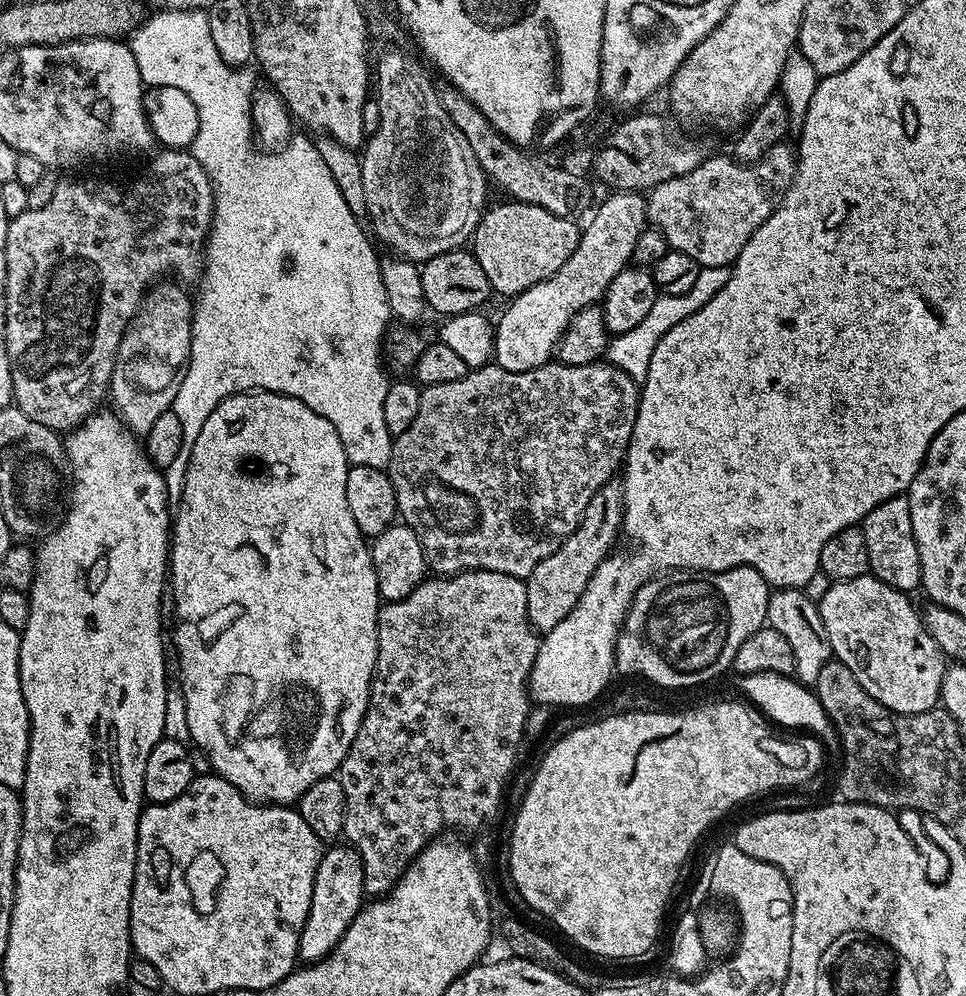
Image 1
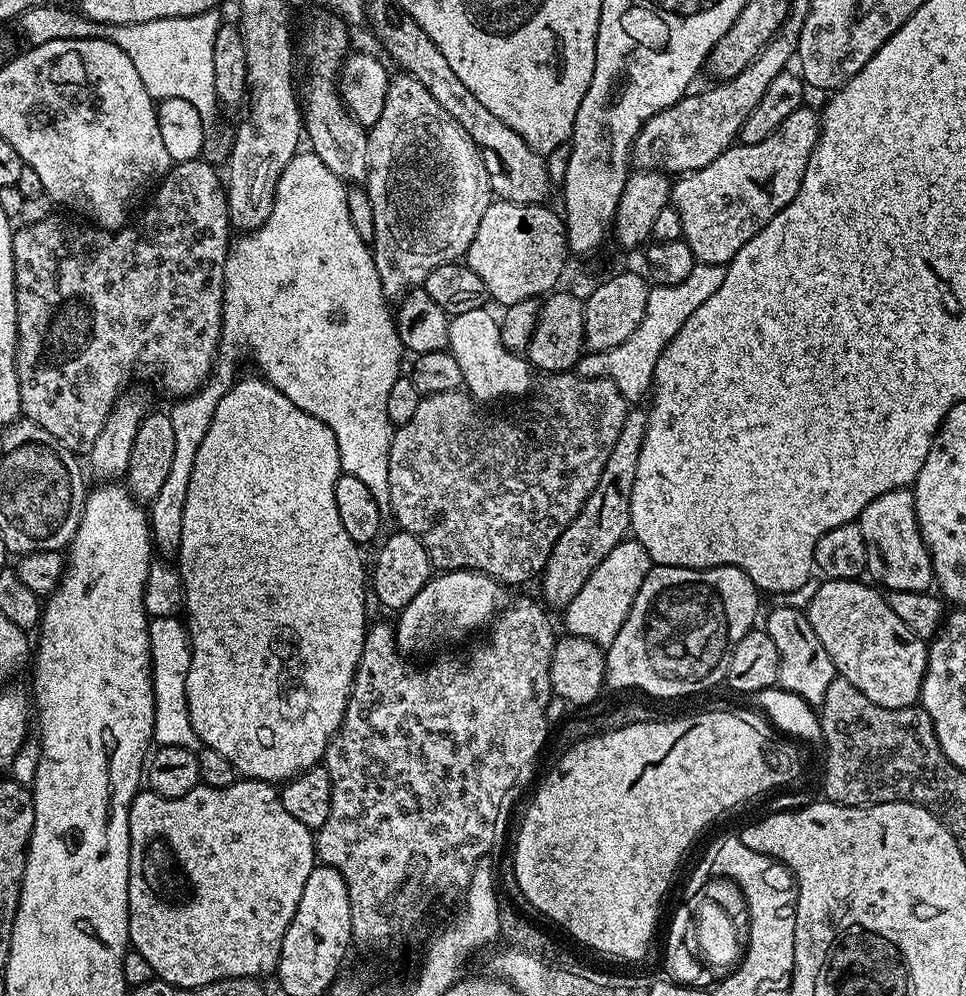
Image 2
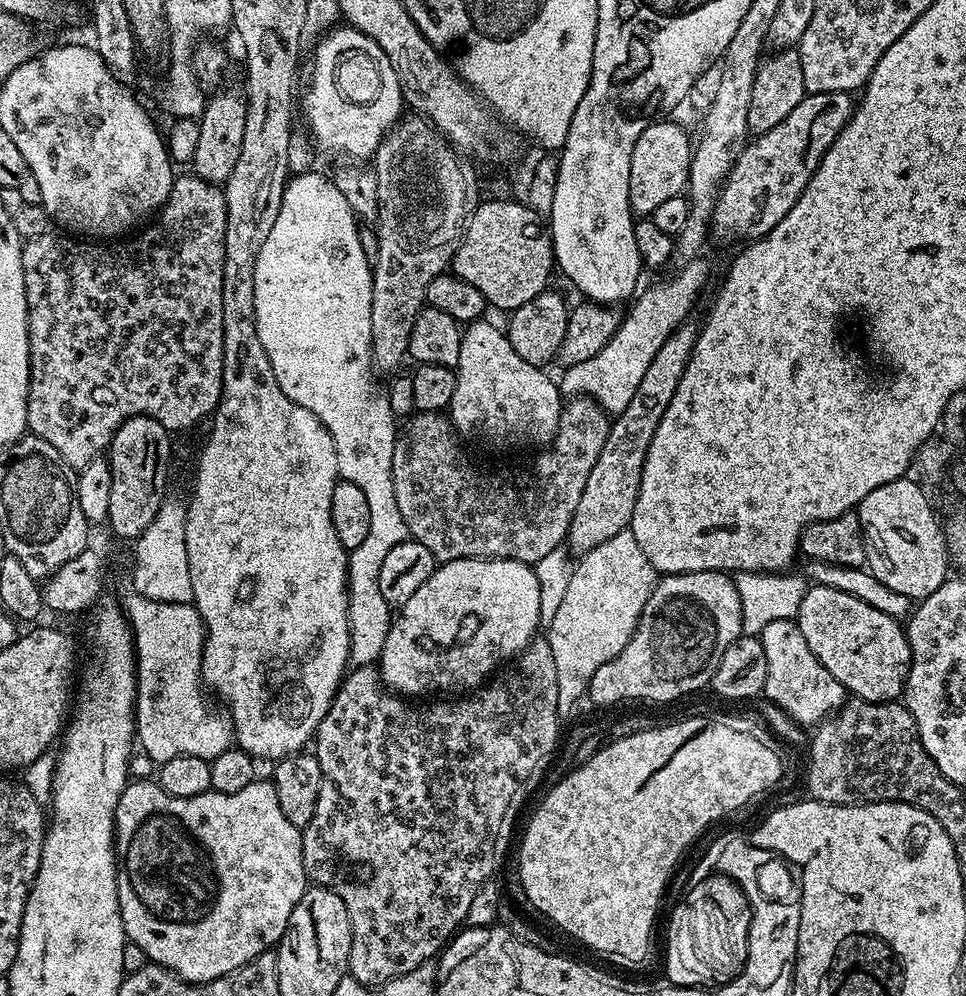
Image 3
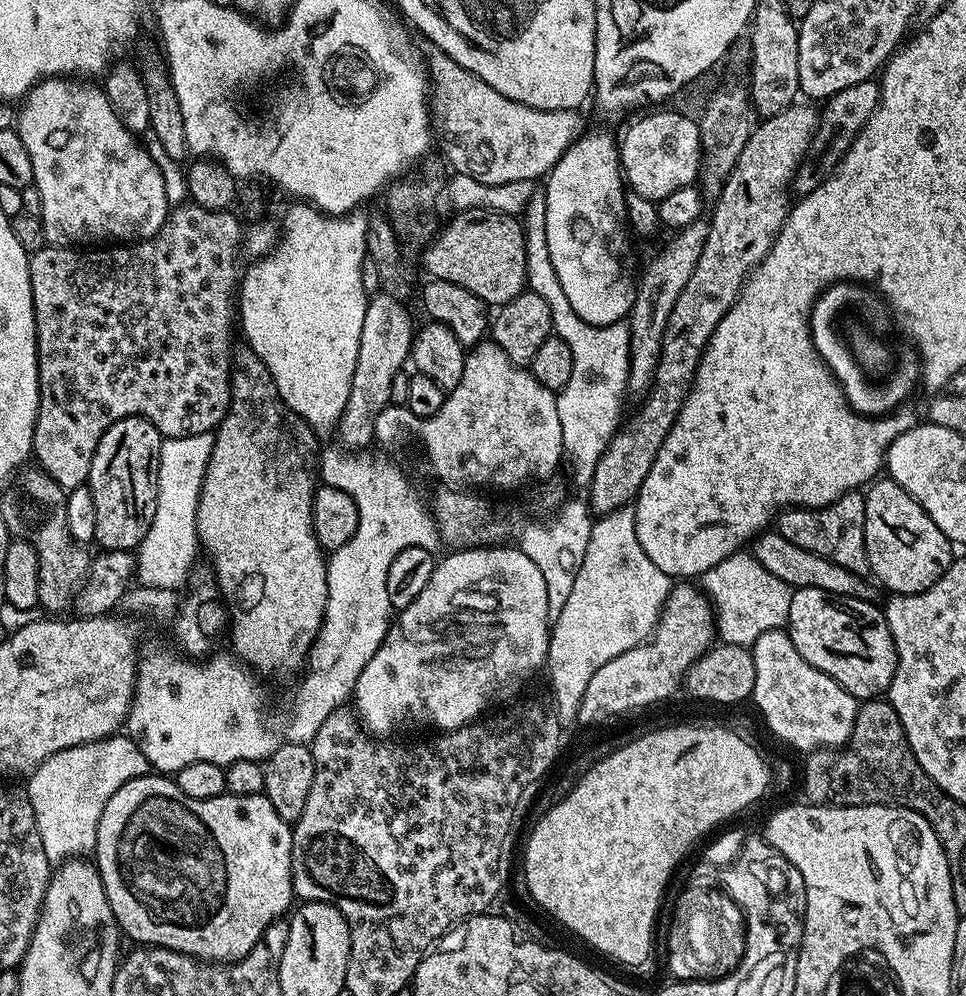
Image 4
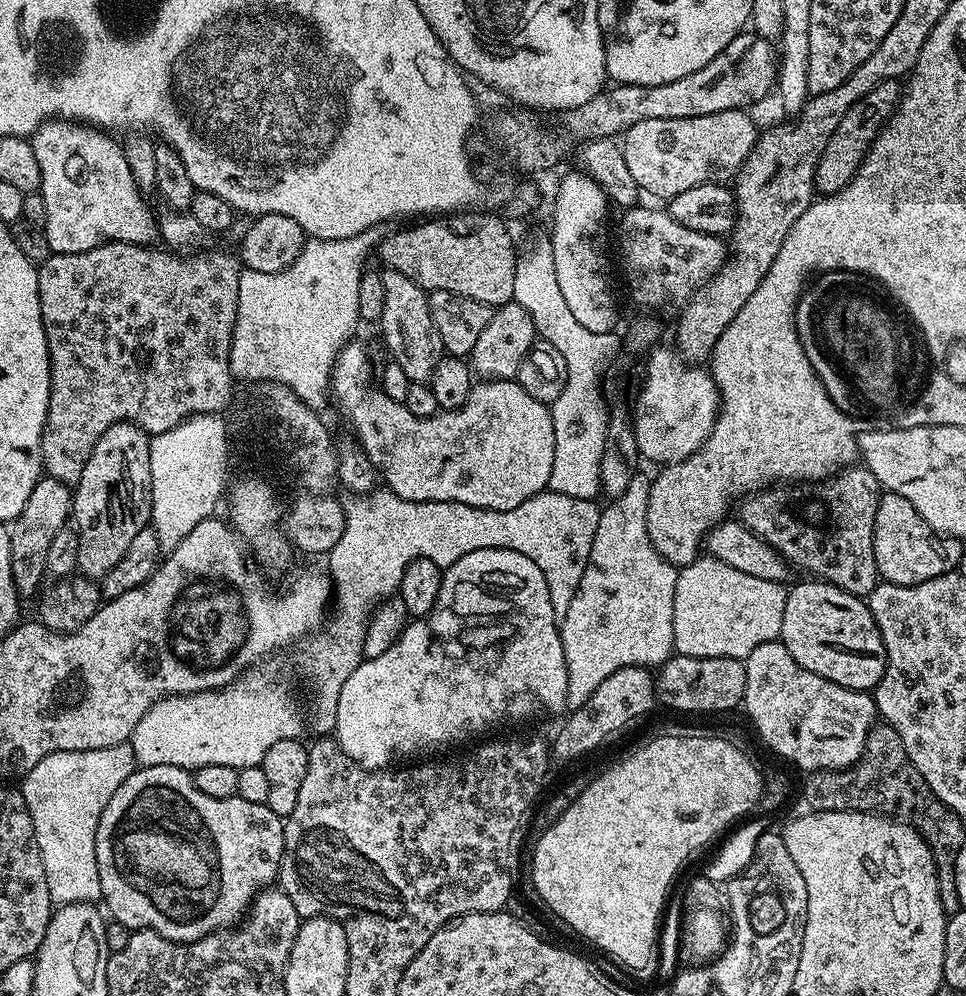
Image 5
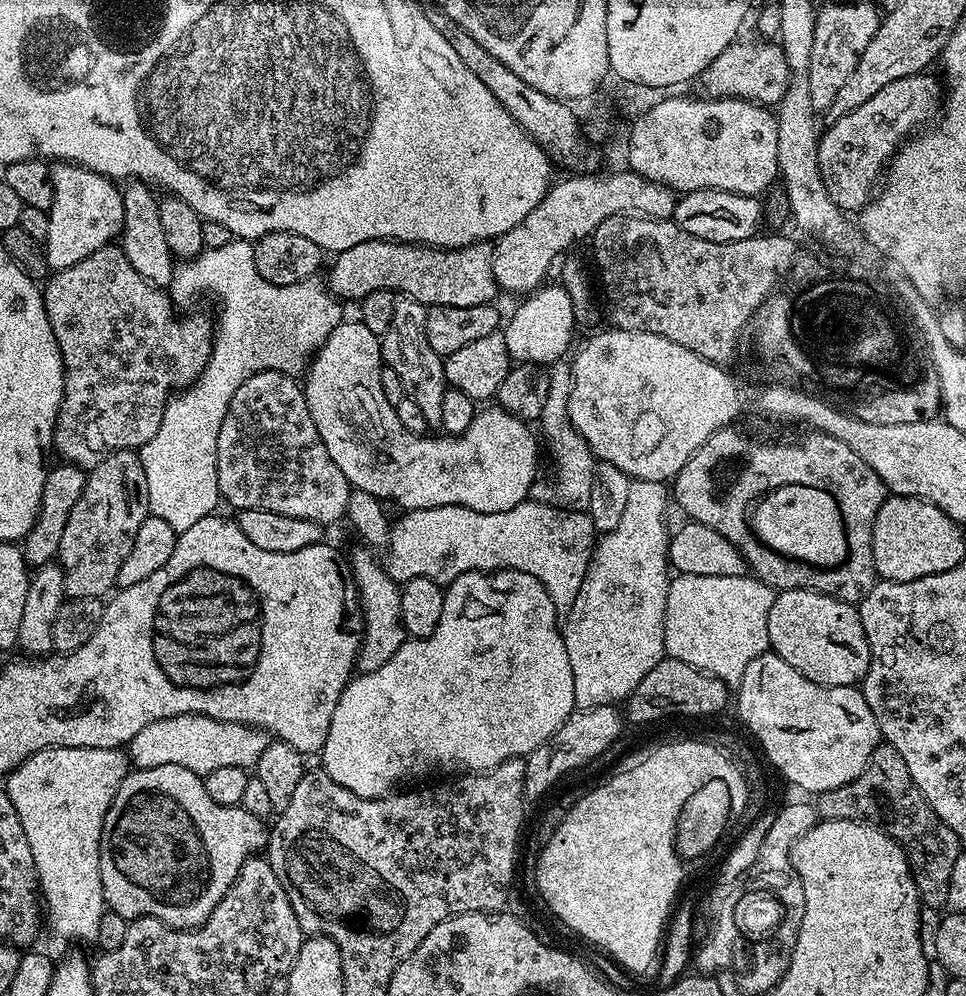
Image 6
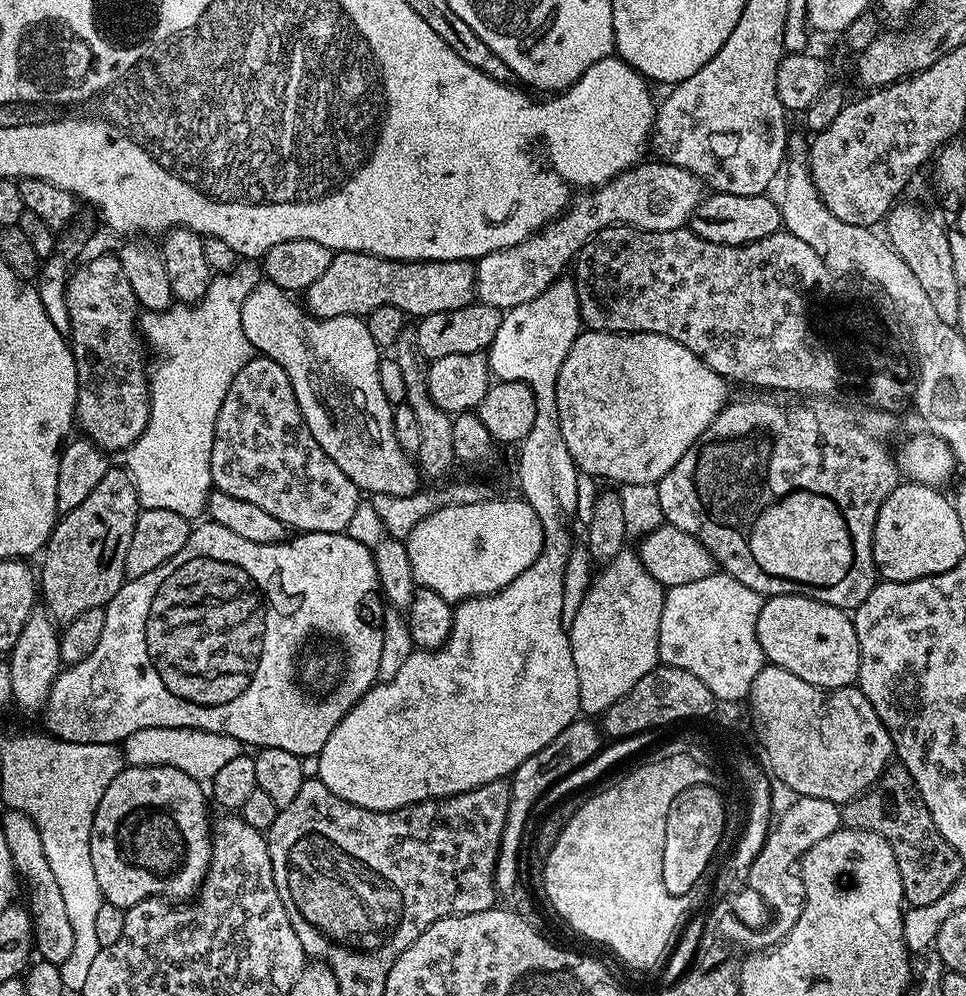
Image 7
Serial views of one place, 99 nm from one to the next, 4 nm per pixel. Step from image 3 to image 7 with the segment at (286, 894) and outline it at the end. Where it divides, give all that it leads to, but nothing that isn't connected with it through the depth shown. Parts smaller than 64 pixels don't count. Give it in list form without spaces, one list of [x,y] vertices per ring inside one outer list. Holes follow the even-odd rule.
[[[128,766],[117,774],[110,786],[106,786],[106,794],[102,794],[102,802],[98,802],[94,826],[90,830],[90,859],[94,862],[94,878],[98,878],[105,901],[127,910],[138,902],[153,898],[184,902],[187,896],[188,899],[195,897],[204,885],[212,861],[213,821],[210,816],[208,820],[209,801],[205,789],[203,792],[200,788],[203,788],[201,781],[170,766]]]

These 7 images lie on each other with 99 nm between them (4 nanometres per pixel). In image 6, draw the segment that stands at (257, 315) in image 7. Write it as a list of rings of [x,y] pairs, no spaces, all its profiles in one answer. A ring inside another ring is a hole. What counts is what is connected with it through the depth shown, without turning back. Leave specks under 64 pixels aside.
[[[352,318],[352,320],[345,319],[340,323],[328,335],[326,342],[316,349],[310,361],[310,367],[307,369],[306,375],[302,380],[306,406],[310,410],[310,418],[314,418],[314,426],[318,426],[318,438],[322,438],[322,446],[326,446],[326,454],[330,454],[334,466],[338,466],[338,470],[342,470],[342,474],[346,474],[349,485],[353,489],[366,490],[366,494],[374,494],[382,502],[387,502],[389,505],[391,505],[390,503],[397,504],[398,507],[404,508],[400,510],[419,510],[422,508],[437,508],[438,506],[457,504],[463,508],[478,510],[486,514],[498,514],[506,510],[514,510],[514,506],[518,506],[529,499],[531,492],[528,491],[531,490],[532,483],[536,480],[536,463],[540,460],[539,454],[536,453],[536,440],[532,437],[531,430],[528,429],[531,427],[479,428],[479,426],[473,426],[467,428],[461,436],[449,436],[447,434],[439,434],[440,436],[432,436],[433,434],[416,436],[410,430],[406,430],[406,426],[402,426],[402,422],[398,422],[395,404],[391,404],[388,401],[388,396],[382,394],[382,386],[386,380],[385,377],[380,377],[380,372],[382,373],[380,337],[375,336],[370,330],[366,330],[366,326],[360,323],[359,319]]]

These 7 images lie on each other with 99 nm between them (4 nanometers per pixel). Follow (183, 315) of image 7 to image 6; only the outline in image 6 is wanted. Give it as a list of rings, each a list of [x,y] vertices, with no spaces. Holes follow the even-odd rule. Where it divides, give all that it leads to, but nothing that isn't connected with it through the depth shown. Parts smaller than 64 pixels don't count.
[[[320,278],[302,280],[290,286],[275,284],[267,289],[257,287],[254,294],[264,304],[236,304],[233,308],[221,310],[220,321],[217,319],[214,324],[212,353],[204,372],[195,384],[175,393],[168,401],[158,434],[154,434],[154,438],[150,438],[150,442],[146,442],[138,452],[140,465],[146,474],[148,511],[162,518],[162,522],[170,522],[178,534],[188,532],[190,526],[213,515],[217,511],[216,504],[221,503],[217,478],[217,438],[230,398],[234,398],[234,390],[254,372],[285,372],[290,377],[299,377],[309,367],[316,349],[342,323],[341,305]]]

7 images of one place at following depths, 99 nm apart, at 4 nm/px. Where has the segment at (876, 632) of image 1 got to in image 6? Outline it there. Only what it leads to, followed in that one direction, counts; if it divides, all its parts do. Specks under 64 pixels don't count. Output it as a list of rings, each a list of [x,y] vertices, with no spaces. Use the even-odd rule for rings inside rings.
[[[785,588],[777,595],[776,601],[770,606],[768,647],[786,662],[790,662],[794,670],[810,678],[810,682],[818,682],[831,688],[851,688],[859,685],[872,661],[870,642],[866,638],[866,630],[862,630],[859,607],[816,592],[812,588]]]

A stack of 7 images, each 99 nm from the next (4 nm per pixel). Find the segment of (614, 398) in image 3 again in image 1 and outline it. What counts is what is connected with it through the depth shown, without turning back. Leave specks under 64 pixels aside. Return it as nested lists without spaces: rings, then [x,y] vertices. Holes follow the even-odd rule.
[[[731,267],[701,268],[698,282],[694,282],[694,286],[686,290],[686,294],[657,295],[654,307],[647,312],[646,318],[642,318],[642,322],[638,322],[638,326],[625,332],[619,332],[609,339],[606,353],[607,363],[622,370],[630,379],[642,382],[650,370],[650,358],[654,354],[654,346],[658,346],[658,342],[662,342],[664,335],[669,330],[674,330],[674,326],[682,322],[682,318],[690,318],[694,310],[702,310],[702,306],[706,306],[706,302],[710,302],[710,298],[714,298],[714,294],[718,294],[722,286],[726,286],[731,273]]]

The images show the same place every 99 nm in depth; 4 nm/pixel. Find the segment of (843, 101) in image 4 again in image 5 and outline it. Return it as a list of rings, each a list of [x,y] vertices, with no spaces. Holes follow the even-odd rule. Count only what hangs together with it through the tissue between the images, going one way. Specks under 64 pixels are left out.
[[[885,80],[844,115],[842,122],[838,122],[838,130],[830,134],[830,142],[826,142],[826,150],[822,150],[822,158],[816,164],[814,188],[817,193],[833,196],[852,181],[854,174],[860,169],[860,163],[863,162],[869,146],[876,141],[876,135],[887,124],[888,117],[895,112],[901,95],[896,80]]]

